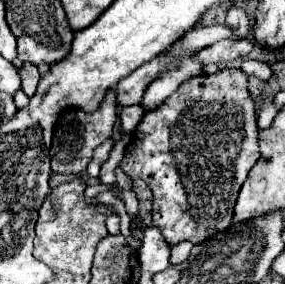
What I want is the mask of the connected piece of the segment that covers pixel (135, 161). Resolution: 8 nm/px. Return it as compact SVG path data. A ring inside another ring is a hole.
M225 68L217 74L201 74L183 82L161 106L145 112L133 132L131 144L119 168L131 178L141 178L153 192L153 224L157 224L169 244L189 240L193 244L225 230L233 220L237 194L247 172L259 158L259 138L255 124L255 106L249 92L249 76L237 68Z

